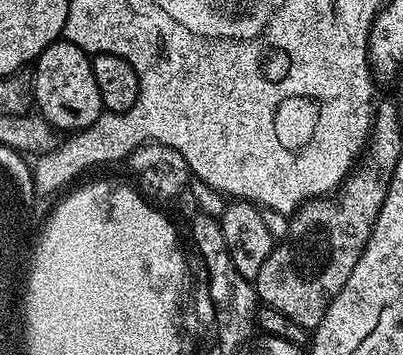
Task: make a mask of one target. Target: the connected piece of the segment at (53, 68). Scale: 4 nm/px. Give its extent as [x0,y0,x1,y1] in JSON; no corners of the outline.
[33,41,104,133]

